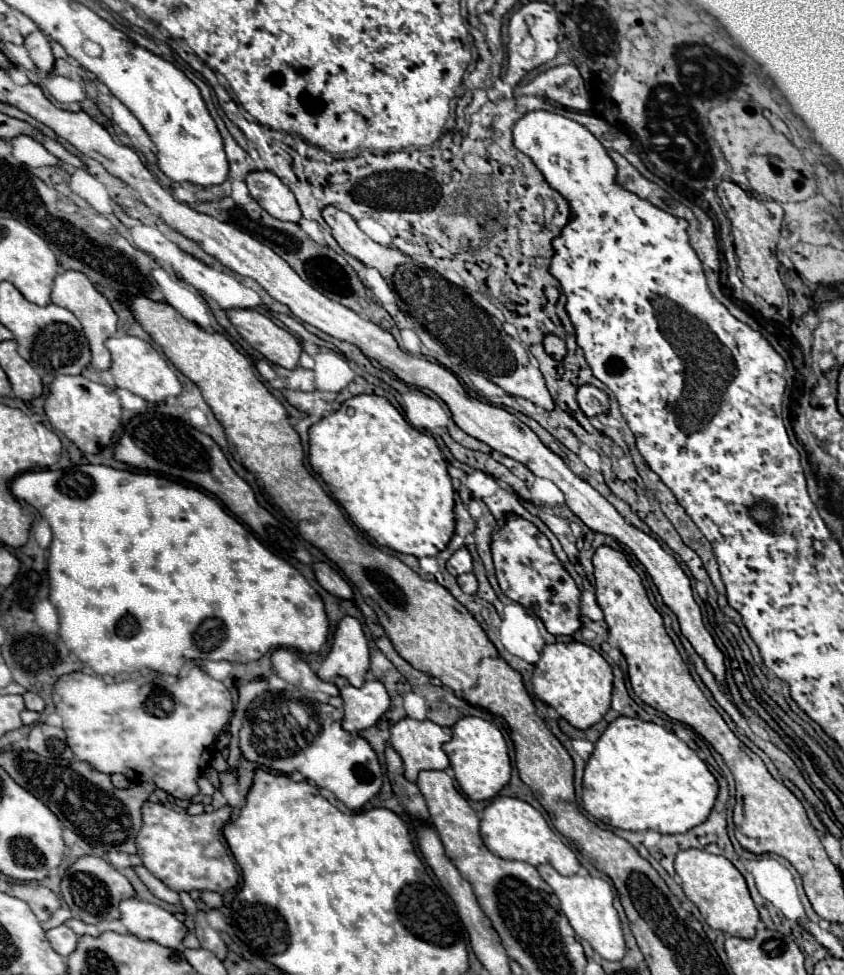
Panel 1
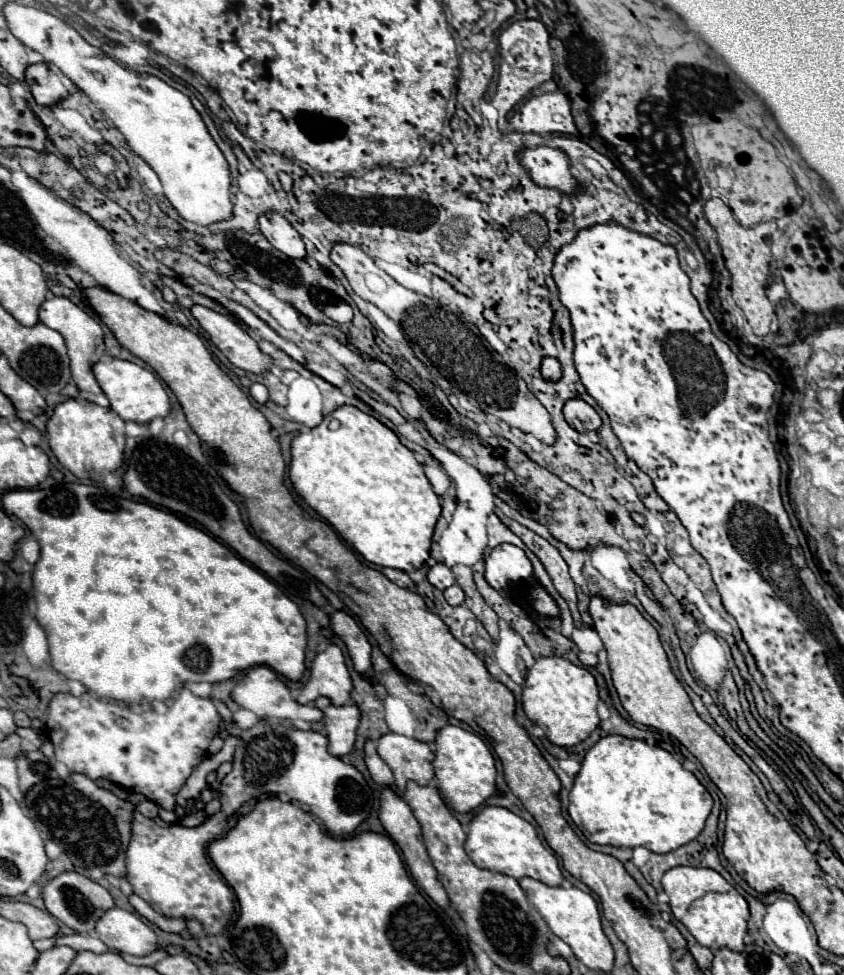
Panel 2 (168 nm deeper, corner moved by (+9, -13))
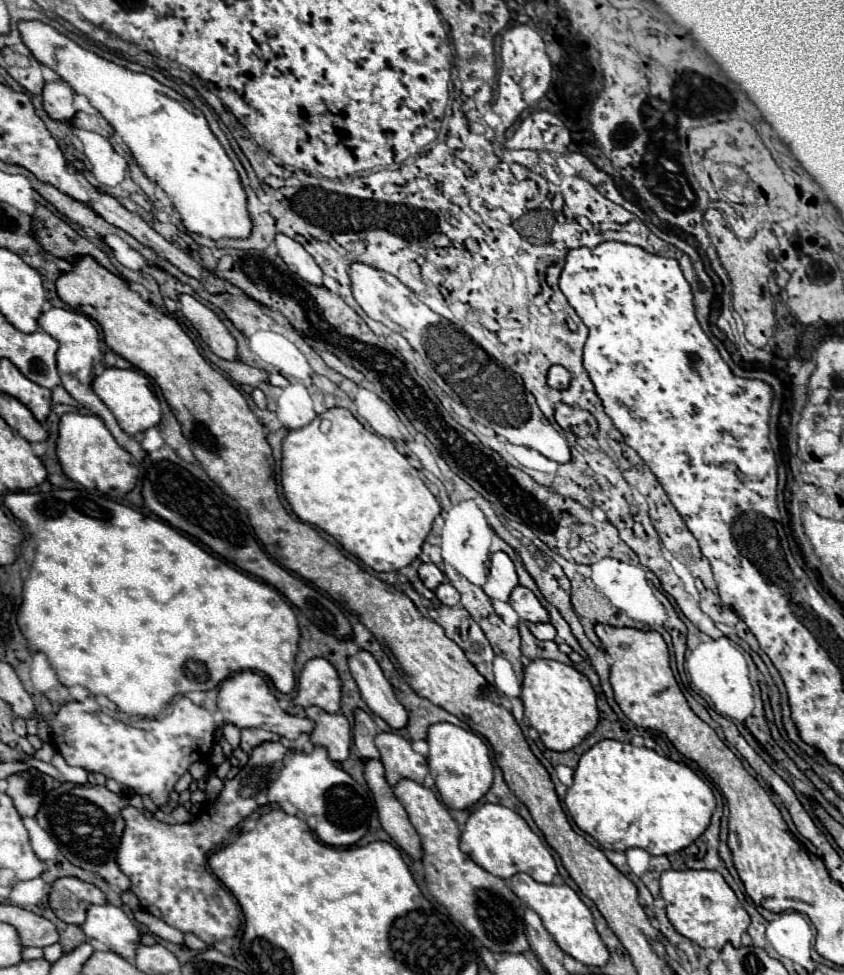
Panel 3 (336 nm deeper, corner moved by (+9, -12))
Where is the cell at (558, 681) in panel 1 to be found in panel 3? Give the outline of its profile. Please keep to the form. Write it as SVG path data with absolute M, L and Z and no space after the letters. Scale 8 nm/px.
M536 659L524 669L522 695L524 715L530 725L538 731L546 749L552 751L570 751L582 743L582 739L592 733L598 725L598 709L596 709L596 693L590 681L578 673L574 667L550 661Z

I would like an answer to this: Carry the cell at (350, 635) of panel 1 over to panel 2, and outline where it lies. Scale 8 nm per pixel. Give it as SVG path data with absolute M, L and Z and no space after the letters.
M330 644L320 652L310 668L310 682L302 688L298 702L310 704L318 696L328 696L334 706L344 706L350 702L352 678L346 668L342 650L336 644Z

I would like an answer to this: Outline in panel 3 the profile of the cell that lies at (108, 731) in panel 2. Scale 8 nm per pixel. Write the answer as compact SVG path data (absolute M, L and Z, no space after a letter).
M180 697L170 715L154 719L150 729L144 731L130 727L104 711L96 711L92 699L86 699L84 703L70 701L62 705L54 717L52 729L54 747L64 755L68 765L102 773L106 779L114 779L120 785L134 789L138 795L148 795L162 807L168 803L170 791L188 767L208 759L214 747L216 723L210 711L194 705L188 697Z

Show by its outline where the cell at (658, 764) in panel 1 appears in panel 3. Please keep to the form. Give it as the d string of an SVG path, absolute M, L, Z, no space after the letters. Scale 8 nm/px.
M604 739L588 749L574 771L574 785L564 799L574 823L588 835L592 835L604 849L626 851L630 847L646 849L650 855L670 855L692 845L710 825L710 817L716 809L716 799L710 786L684 763L676 763L668 757L660 757L646 747L634 747Z

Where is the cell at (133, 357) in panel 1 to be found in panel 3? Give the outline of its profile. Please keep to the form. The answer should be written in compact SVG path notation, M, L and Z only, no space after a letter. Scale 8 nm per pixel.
M108 367L108 369L104 369L102 375L98 375L94 379L92 389L102 399L102 403L112 411L112 415L116 417L118 425L122 427L122 431L126 435L134 437L136 433L158 425L158 421L160 421L160 401L158 401L156 393L152 391L150 379L144 373L140 373L136 369Z

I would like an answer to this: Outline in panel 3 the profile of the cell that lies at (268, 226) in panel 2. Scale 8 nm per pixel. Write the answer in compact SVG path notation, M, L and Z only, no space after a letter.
M278 235L276 245L280 249L280 257L290 267L292 273L296 273L298 277L302 277L304 281L308 281L314 287L322 287L324 273L312 259L312 255L300 243L296 243L294 239L290 239L286 235Z

